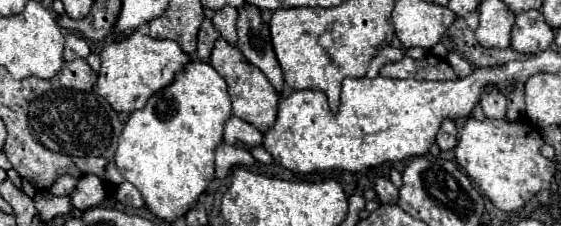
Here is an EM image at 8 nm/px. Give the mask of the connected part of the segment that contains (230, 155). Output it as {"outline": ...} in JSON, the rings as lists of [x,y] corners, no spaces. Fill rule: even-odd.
{"outline":[[[226,143],[218,145],[218,149],[216,149],[216,177],[218,179],[224,179],[232,167],[252,165],[252,163],[254,163],[254,157],[246,149],[238,149],[238,147],[232,147]]]}

